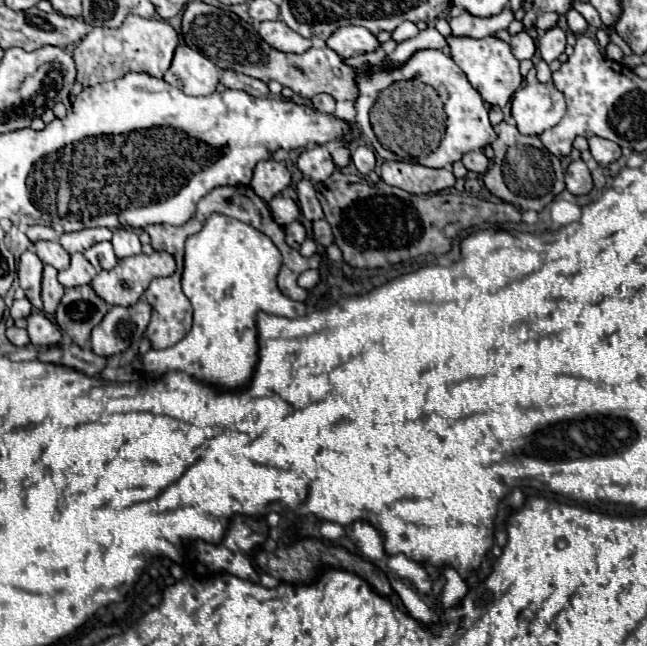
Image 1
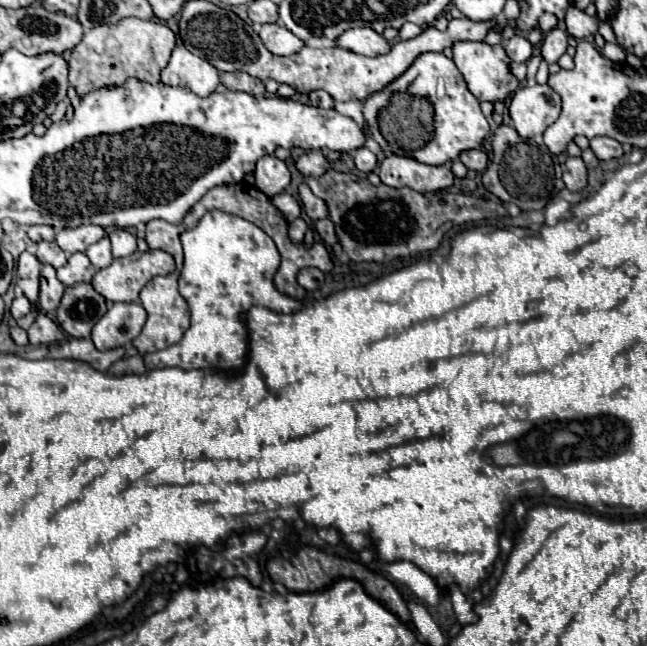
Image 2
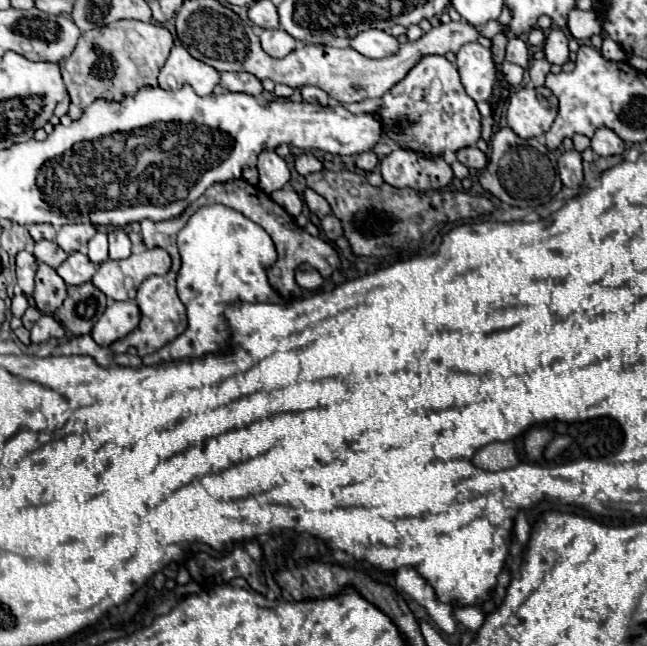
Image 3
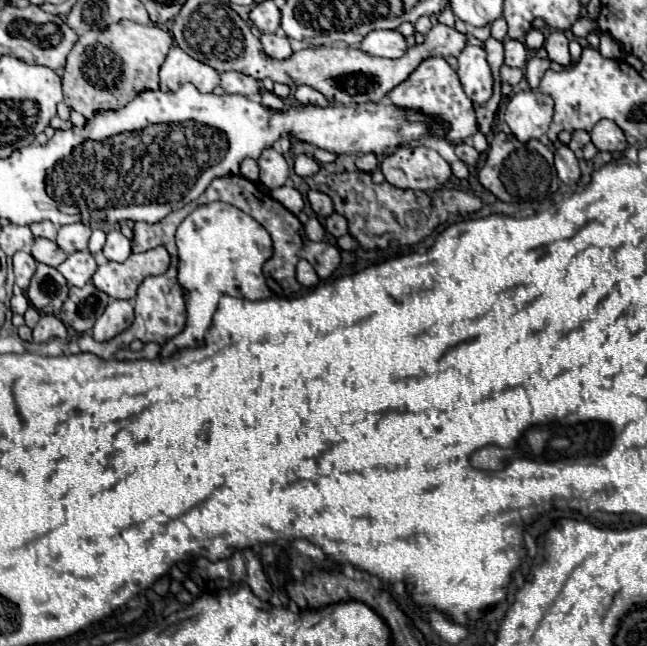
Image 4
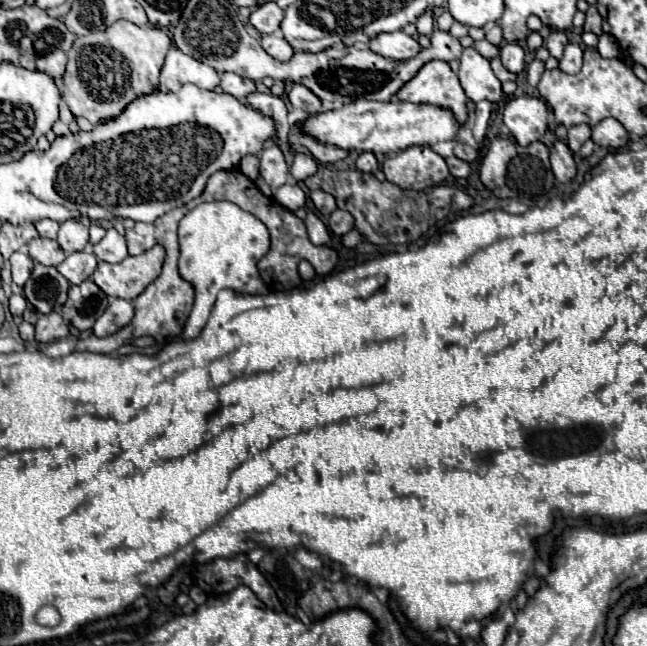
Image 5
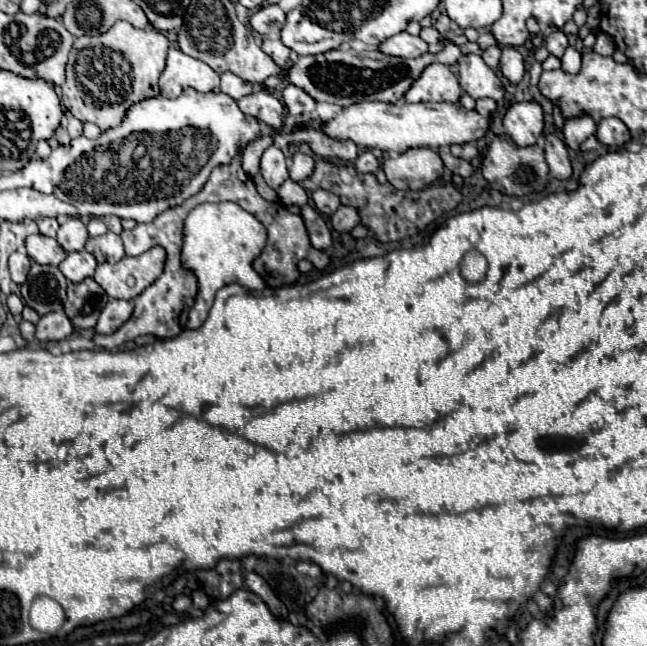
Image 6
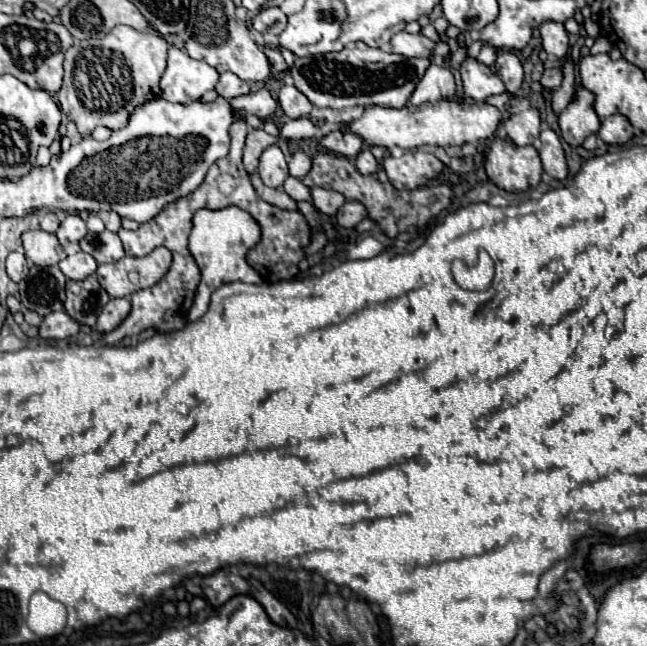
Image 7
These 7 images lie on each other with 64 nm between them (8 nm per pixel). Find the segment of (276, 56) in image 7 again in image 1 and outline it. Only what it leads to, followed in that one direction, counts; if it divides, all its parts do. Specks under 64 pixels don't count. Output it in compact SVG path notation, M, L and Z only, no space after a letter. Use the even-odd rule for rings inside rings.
M274 20L274 22L262 22L260 24L260 30L258 30L260 38L274 50L280 50L280 52L294 52L294 54L300 54L300 52L306 52L312 42L302 38L298 32L292 32L284 22L280 20Z

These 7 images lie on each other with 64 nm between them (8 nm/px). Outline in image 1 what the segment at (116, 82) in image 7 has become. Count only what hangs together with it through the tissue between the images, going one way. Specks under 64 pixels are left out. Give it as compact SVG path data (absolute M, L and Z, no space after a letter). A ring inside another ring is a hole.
M130 14L120 28L92 28L72 52L76 64L76 82L82 84L82 88L90 88L100 82L118 80L128 72L144 72L154 78L162 78L170 68L176 44L178 34L166 20L160 18L146 20Z

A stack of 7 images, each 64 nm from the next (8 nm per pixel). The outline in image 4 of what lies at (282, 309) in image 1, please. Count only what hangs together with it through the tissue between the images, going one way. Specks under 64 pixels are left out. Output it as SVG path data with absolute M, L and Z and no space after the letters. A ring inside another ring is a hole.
M210 202L198 206L178 226L176 244L180 256L178 280L188 294L188 320L186 328L162 346L160 356L170 356L176 348L192 348L192 344L200 344L222 294L244 296L248 300L262 300L272 296L262 274L264 260L272 256L270 234L260 222L236 206L226 202Z

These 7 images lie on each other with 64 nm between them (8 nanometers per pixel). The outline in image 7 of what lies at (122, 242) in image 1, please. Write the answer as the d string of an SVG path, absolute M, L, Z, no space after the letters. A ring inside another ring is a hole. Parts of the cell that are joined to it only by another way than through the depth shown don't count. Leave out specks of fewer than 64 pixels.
M104 230L100 234L92 234L88 232L82 240L80 240L80 250L84 250L86 254L90 254L98 264L104 262L116 262L120 258L124 258L124 248L122 242L118 238L118 234Z

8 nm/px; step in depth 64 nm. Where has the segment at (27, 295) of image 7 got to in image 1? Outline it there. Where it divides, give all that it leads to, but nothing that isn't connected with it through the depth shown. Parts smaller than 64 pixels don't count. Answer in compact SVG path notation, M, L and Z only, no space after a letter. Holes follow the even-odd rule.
M44 266L44 276L42 276L42 302L44 302L44 312L52 316L60 304L60 298L64 294L62 284L56 278L56 270L52 266Z

